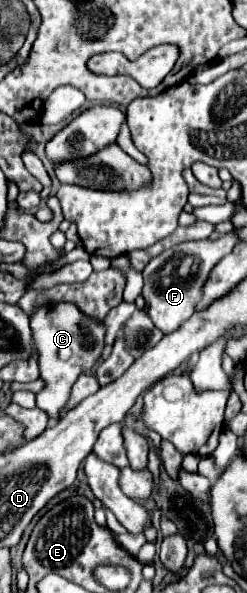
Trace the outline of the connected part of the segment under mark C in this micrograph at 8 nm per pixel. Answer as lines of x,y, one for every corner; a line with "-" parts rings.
54,303
46,309
44,307
36,309
32,319
30,319
30,327
32,327
32,337
34,337
34,343
38,347
38,355
40,355
38,357
40,379
44,381
44,389
36,395
36,405
44,413
48,413
48,417
60,417
60,413
66,409
72,385
78,379
78,375
92,369
94,363
100,359
100,353
104,349
104,327
102,327
102,323
88,321
88,317
84,313
80,313
78,307
72,303

